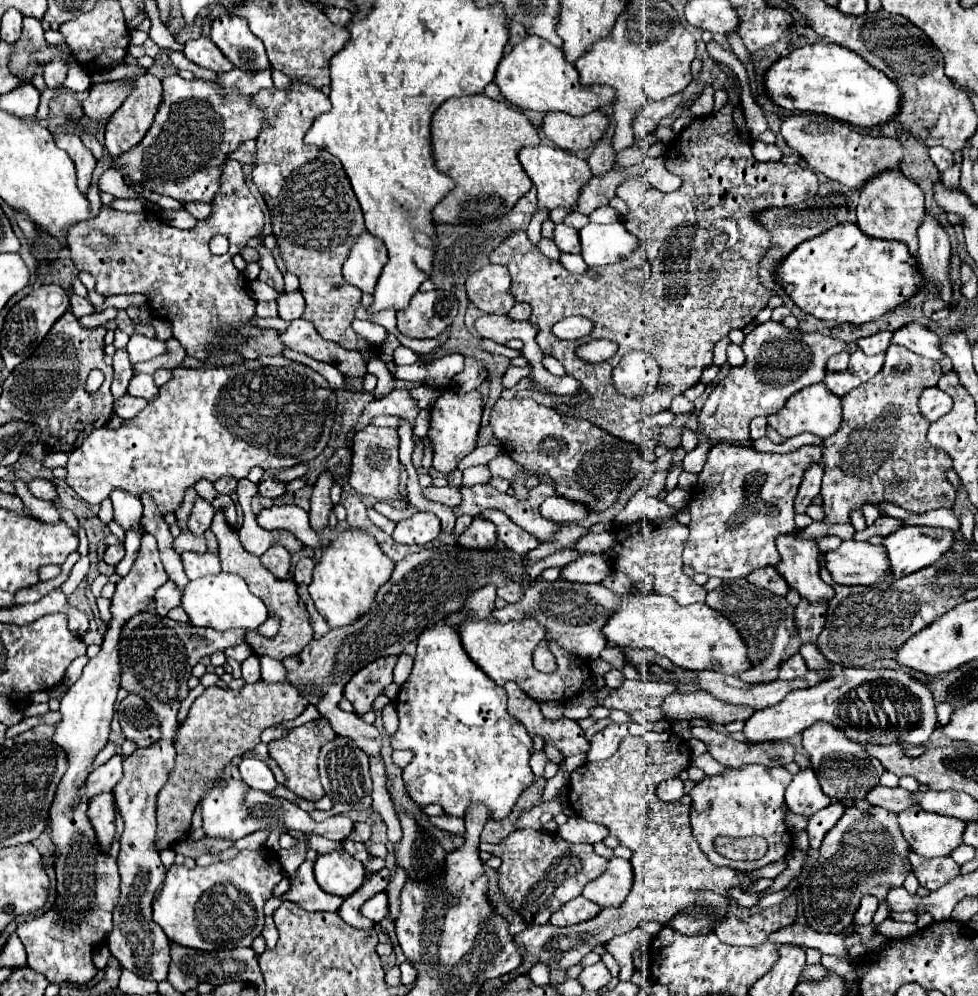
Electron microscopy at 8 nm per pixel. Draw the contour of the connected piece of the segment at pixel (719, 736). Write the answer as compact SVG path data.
M692 726L692 736L702 740L714 760L728 768L740 768L746 764L764 764L764 766L784 766L794 760L796 748L790 742L766 742L766 744L746 744L738 742L724 732L716 732L710 726L700 728Z

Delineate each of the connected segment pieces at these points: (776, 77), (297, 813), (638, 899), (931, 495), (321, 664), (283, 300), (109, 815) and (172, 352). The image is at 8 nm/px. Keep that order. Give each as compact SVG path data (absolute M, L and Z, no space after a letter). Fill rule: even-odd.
M832 42L806 44L778 58L764 74L764 92L784 110L822 114L862 128L892 120L900 108L900 90L886 74L860 60L856 52Z
M226 766L224 770L224 782L216 784L214 788L210 788L206 792L206 796L202 798L202 818L204 818L204 832L208 836L222 836L222 838L230 838L230 840L240 840L246 834L252 834L256 830L262 828L272 828L270 836L268 836L268 846L278 850L278 836L282 834L282 828L292 828L292 830L300 830L302 834L314 832L320 834L328 840L344 840L354 828L354 822L343 814L335 815L327 818L324 822L314 822L308 812L300 810L296 804L282 800L282 798L272 798L266 792L260 790L252 790L246 788L246 784L240 778L240 772L236 766Z
M667 731L647 732L637 736L644 739L644 746L636 746L630 744L630 736L635 735L626 736L612 758L602 762L586 762L572 772L568 802L578 816L606 826L622 846L630 848L634 872L632 890L622 906L606 908L584 924L566 928L554 928L552 924L530 926L516 934L516 944L526 948L526 964L522 964L518 972L528 974L534 960L542 960L542 964L550 964L550 968L568 970L596 946L604 946L614 936L638 928L644 920L666 924L680 910L694 908L698 892L712 890L730 900L728 890L732 886L738 886L744 892L754 882L754 878L742 878L738 870L714 866L710 860L706 860L706 854L698 848L698 842L690 832L689 795L683 796L683 804L662 802L656 796L656 786L662 780L674 778L688 768L690 750L686 742L675 742L672 733Z
M892 344L886 352L886 362L882 366L882 372L870 382L860 384L852 392L848 392L842 398L844 406L844 420L840 430L824 440L824 480L822 480L822 498L824 498L824 522L848 522L848 514L854 508L862 508L864 502L892 502L896 506L902 506L906 510L914 512L928 512L936 508L952 508L956 490L948 482L946 472L952 468L950 456L946 452L934 448L926 440L928 422L920 416L918 410L918 398L924 388L936 386L940 380L942 370L940 364L934 360L926 360L914 352L908 352L902 346ZM900 480L900 486L894 486L892 482Z
M454 544L410 554L396 564L390 580L378 590L374 608L366 616L358 618L348 628L330 630L320 640L312 640L298 656L282 660L286 668L286 682L294 684L294 688L298 688L298 692L302 692L302 696L320 710L338 736L354 740L354 744L368 756L378 756L382 748L378 728L362 722L356 714L348 714L338 708L348 680L354 672L382 656L402 654L408 642L416 640L430 624L442 620L450 612L456 612L472 592L484 588L486 584L504 586L508 582L510 580L502 574L502 556L496 548L480 552Z
M292 292L292 294L282 294L278 298L278 312L280 312L280 318L284 320L294 320L294 318L300 318L302 312L304 312L304 298L300 292Z
M104 792L96 798L92 798L88 806L88 820L96 832L98 846L110 854L110 846L116 836L116 826L114 826L114 804L112 804L112 794Z
M170 338L164 342L166 344L166 350L162 356L156 356L148 362L142 362L142 364L136 364L134 366L134 372L146 372L146 374L154 374L158 368L176 368L182 364L182 360L186 358L186 350L180 346L180 342L176 338Z

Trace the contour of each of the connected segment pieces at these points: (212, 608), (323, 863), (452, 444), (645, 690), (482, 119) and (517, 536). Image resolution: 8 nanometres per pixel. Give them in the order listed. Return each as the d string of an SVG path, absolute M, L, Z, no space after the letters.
M226 572L188 582L188 586L182 594L182 608L186 610L186 614L190 616L190 622L194 626L214 628L220 632L230 630L230 628L256 630L268 618L266 604L248 590L246 582L240 576L226 574Z
M346 850L318 856L314 864L314 876L324 892L340 898L348 898L366 880L362 862L352 858Z
M446 390L434 402L430 412L430 428L428 428L428 438L434 446L434 464L432 464L434 470L442 474L450 474L458 466L458 462L476 448L480 418L482 418L482 398L478 390L472 390L468 394Z
M624 680L618 690L610 690L608 698L602 706L606 708L628 708L628 712L642 710L644 706L660 706L666 696L670 696L676 688L672 684L662 682L640 682L640 680Z
M484 94L446 100L432 118L432 148L436 168L454 178L456 188L432 210L434 222L478 224L508 214L532 188L532 180L518 162L518 150L538 144L540 136L530 120L504 102Z
M486 510L482 516L496 524L496 528L498 528L498 540L502 540L510 550L526 556L530 550L534 550L538 546L538 540L534 540L534 536L530 536L528 532L522 532L522 528L518 528L502 512L498 512L498 510Z

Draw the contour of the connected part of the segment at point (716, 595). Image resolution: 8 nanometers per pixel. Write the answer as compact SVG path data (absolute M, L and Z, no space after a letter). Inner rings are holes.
M744 578L722 582L720 588L708 592L706 604L718 610L722 616L726 616L726 620L730 620L740 632L740 636L746 640L750 664L754 664L754 668L740 674L742 682L764 684L774 680L780 664L790 656L794 656L800 648L798 628L794 626L794 608L786 602L786 598L780 598L768 590L756 588Z

